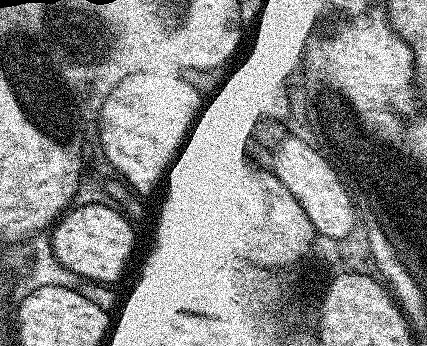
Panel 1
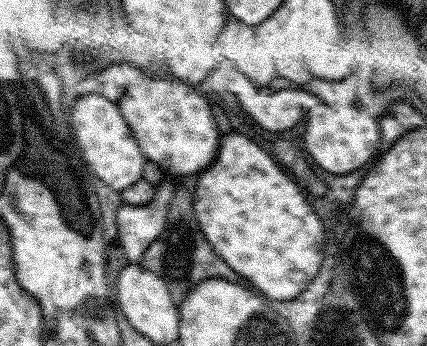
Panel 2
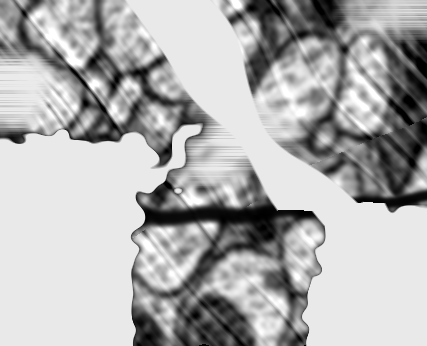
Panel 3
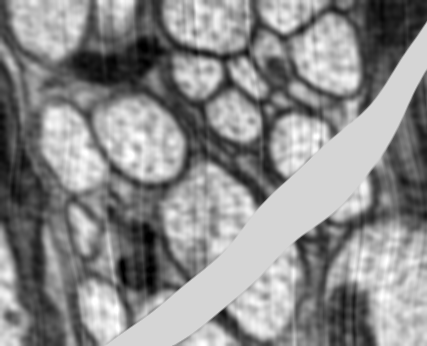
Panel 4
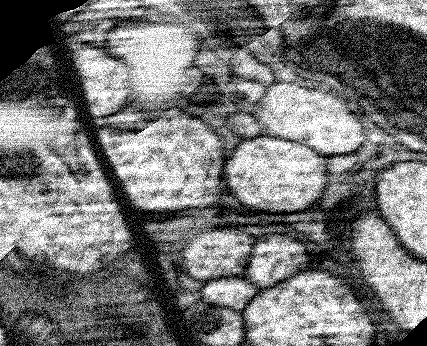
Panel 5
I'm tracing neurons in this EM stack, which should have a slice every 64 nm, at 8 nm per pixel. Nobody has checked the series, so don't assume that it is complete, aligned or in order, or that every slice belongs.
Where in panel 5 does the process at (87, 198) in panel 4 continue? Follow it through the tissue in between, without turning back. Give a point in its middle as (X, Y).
(245, 95)

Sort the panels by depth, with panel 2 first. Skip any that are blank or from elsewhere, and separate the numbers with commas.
2, 1, 3, 4, 5

